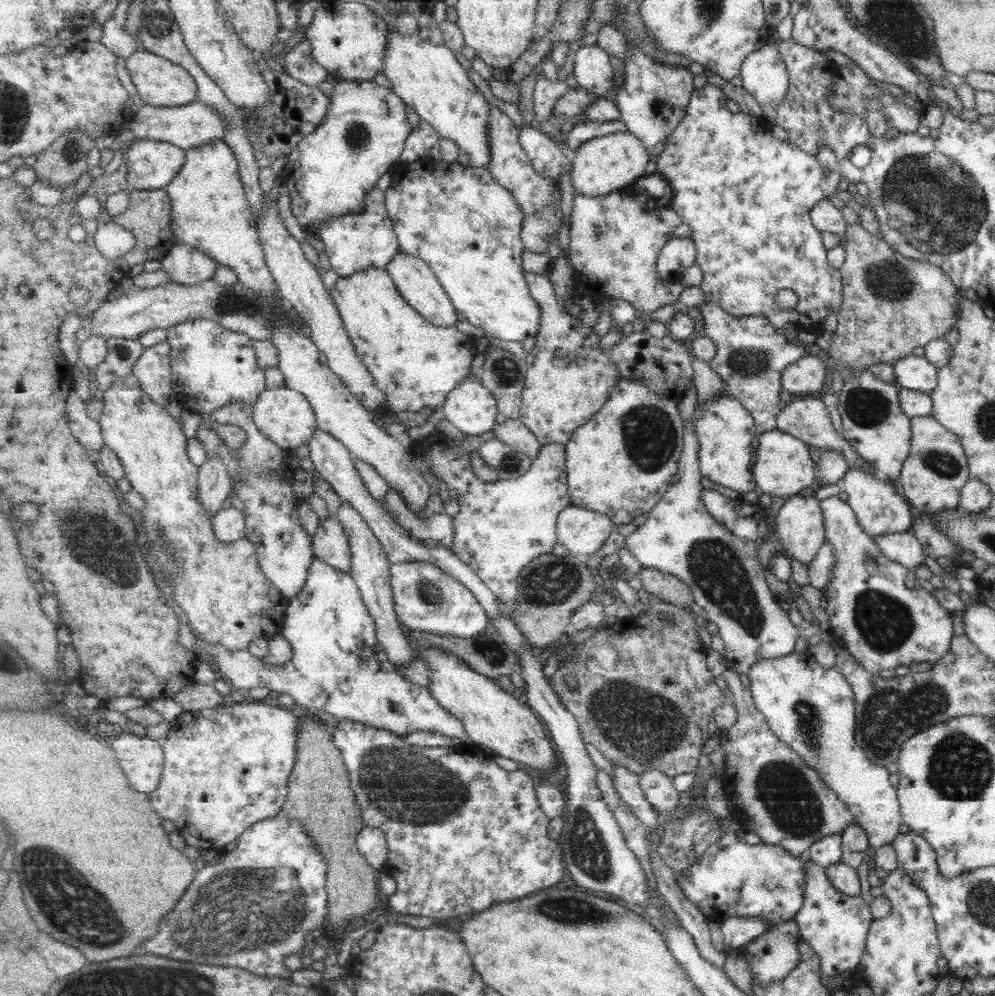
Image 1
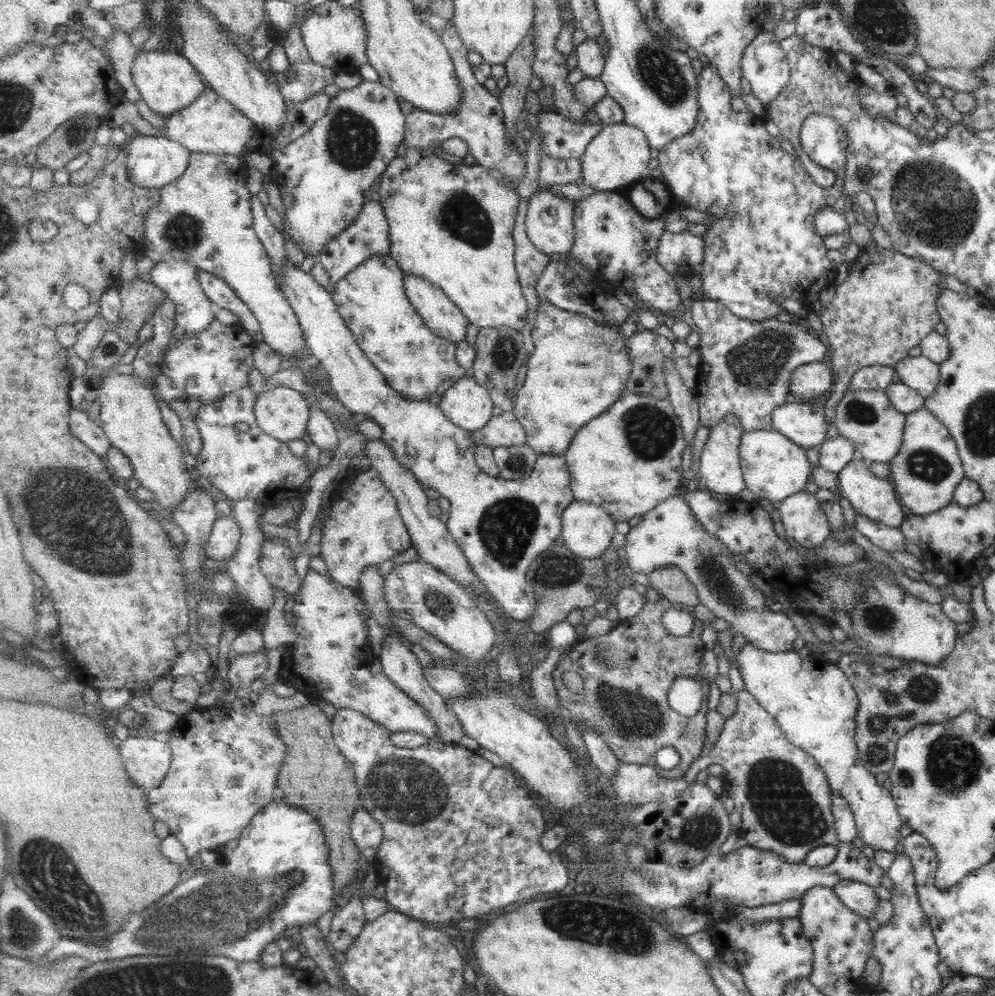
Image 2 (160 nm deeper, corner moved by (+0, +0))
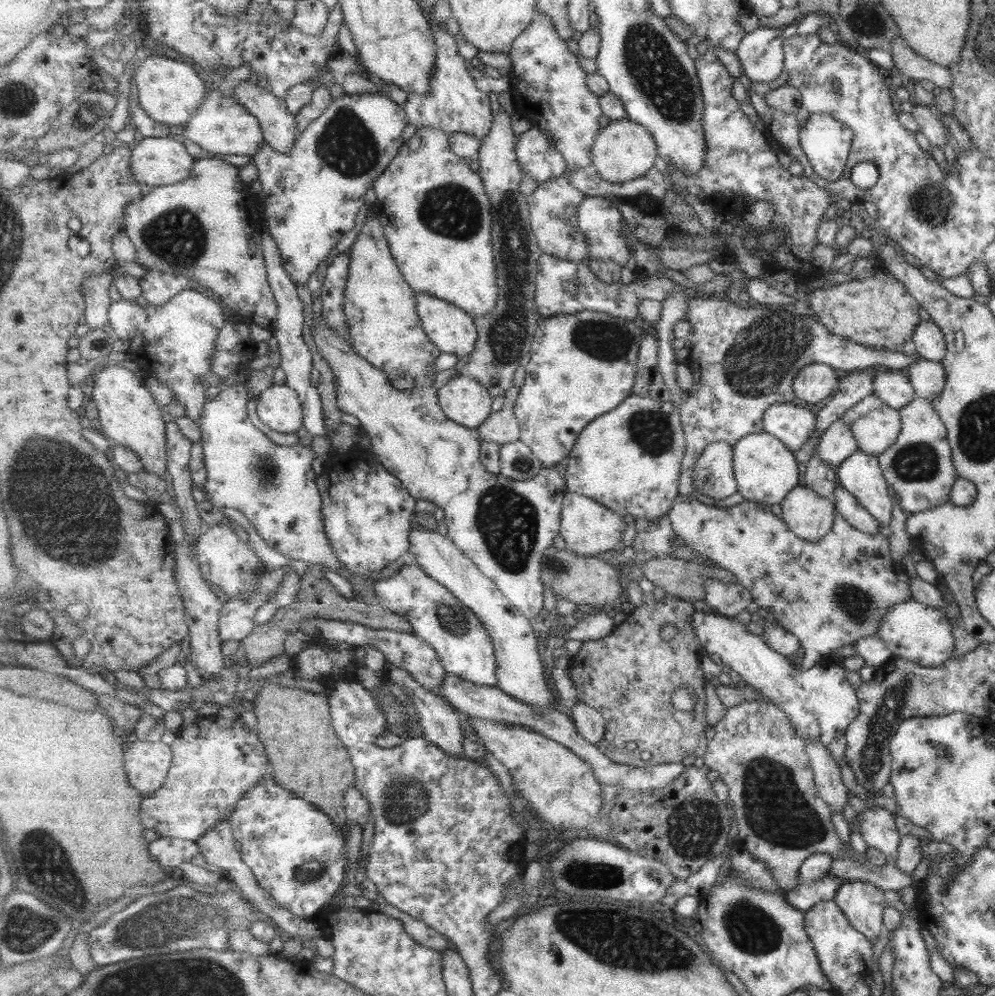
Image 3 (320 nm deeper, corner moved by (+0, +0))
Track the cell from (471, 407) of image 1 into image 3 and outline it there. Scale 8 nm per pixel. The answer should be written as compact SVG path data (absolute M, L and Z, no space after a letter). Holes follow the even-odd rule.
M463 371L438 389L438 397L448 417L469 428L479 428L493 412L490 390Z

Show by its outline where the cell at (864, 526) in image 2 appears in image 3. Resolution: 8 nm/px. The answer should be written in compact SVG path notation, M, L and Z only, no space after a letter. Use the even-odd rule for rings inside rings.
M837 484L832 490L835 514L841 516L847 524L859 532L872 535L879 533L877 522L841 485Z

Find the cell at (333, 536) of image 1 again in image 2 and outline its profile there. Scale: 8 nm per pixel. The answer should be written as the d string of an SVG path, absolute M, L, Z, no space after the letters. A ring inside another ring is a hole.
M371 468L361 474L353 475L347 483L350 485L335 487L334 496L337 498L332 499L330 514L323 525L320 550L321 558L328 568L328 574L339 584L360 588L361 575L364 570L370 566L383 564L395 558L397 554L405 552L407 548L411 548L412 535L404 523L404 517L401 516L396 496L385 486L380 473Z

